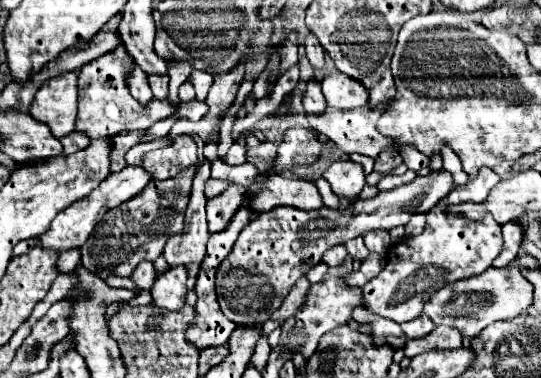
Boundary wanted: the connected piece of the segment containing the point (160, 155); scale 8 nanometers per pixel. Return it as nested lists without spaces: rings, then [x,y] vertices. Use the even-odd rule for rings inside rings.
[[[180,134],[178,138],[174,138],[174,144],[170,148],[146,152],[142,156],[142,164],[146,168],[152,168],[156,180],[172,178],[178,172],[198,164],[198,146],[190,134]]]

